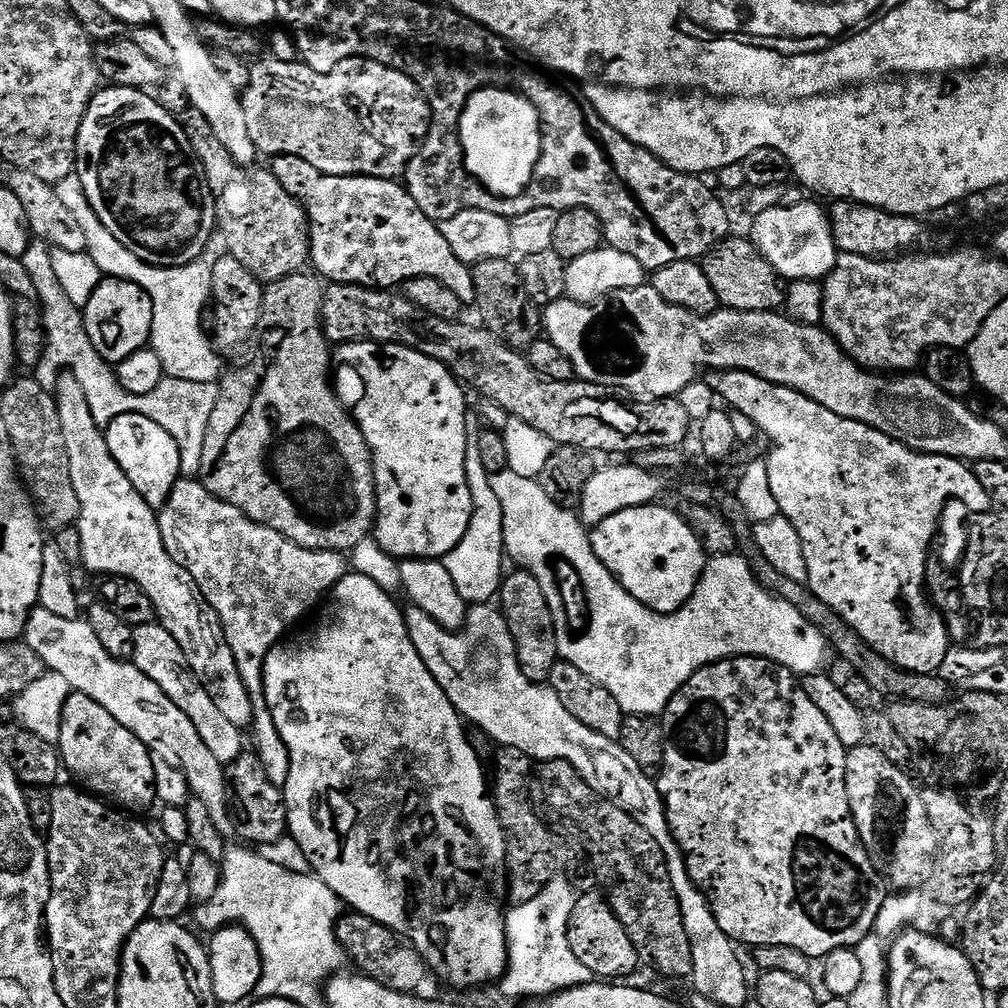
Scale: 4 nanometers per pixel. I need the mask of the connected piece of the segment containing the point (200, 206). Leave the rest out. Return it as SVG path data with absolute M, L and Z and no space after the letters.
M104 86L97 91L96 95L92 97L92 101L88 103L86 114L82 118L82 126L78 130L78 142L76 143L76 171L74 173L75 179L80 179L80 188L84 191L84 196L88 199L88 204L92 207L94 215L100 219L100 228L103 231L109 232L114 238L118 238L118 242L122 242L122 246L126 246L126 250L130 250L130 254L134 254L142 262L153 264L156 268L177 268L178 266L186 266L192 264L195 260L201 259L205 254L204 251L208 248L208 243L212 240L212 232L217 231L216 227L216 199L210 190L210 182L206 182L206 170L202 170L202 162L198 162L198 154L194 154L194 146L190 146L190 138L186 138L186 130L182 130L179 119L175 115L167 112L158 102L155 95L149 94L147 91L139 88L117 88L115 86Z

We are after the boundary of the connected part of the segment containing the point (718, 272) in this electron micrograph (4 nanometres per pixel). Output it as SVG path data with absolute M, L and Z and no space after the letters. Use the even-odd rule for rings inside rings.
M729 238L715 244L703 257L702 267L706 278L710 278L710 286L714 286L714 294L725 308L743 312L774 312L785 307L785 281L776 273L774 266L762 258L751 239Z

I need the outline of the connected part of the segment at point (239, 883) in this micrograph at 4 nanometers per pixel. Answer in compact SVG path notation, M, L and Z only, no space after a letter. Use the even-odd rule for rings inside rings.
M248 846L240 847L244 848L225 847L218 894L204 904L195 905L195 927L205 928L208 934L229 926L244 928L254 938L262 961L262 975L256 992L295 1000L300 1006L319 1005L326 980L323 975L333 973L340 956L342 960L342 949L336 938L342 901L319 876L274 866L274 862L266 862L259 851Z

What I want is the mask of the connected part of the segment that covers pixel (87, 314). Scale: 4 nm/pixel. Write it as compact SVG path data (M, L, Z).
M101 279L94 298L83 308L84 329L95 350L112 366L119 366L130 354L141 351L151 341L154 310L152 300L134 282Z

